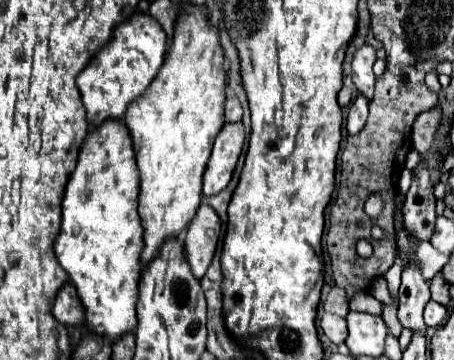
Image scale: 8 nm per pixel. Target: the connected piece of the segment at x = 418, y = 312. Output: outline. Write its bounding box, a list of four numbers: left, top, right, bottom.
[398,265,430,333]

